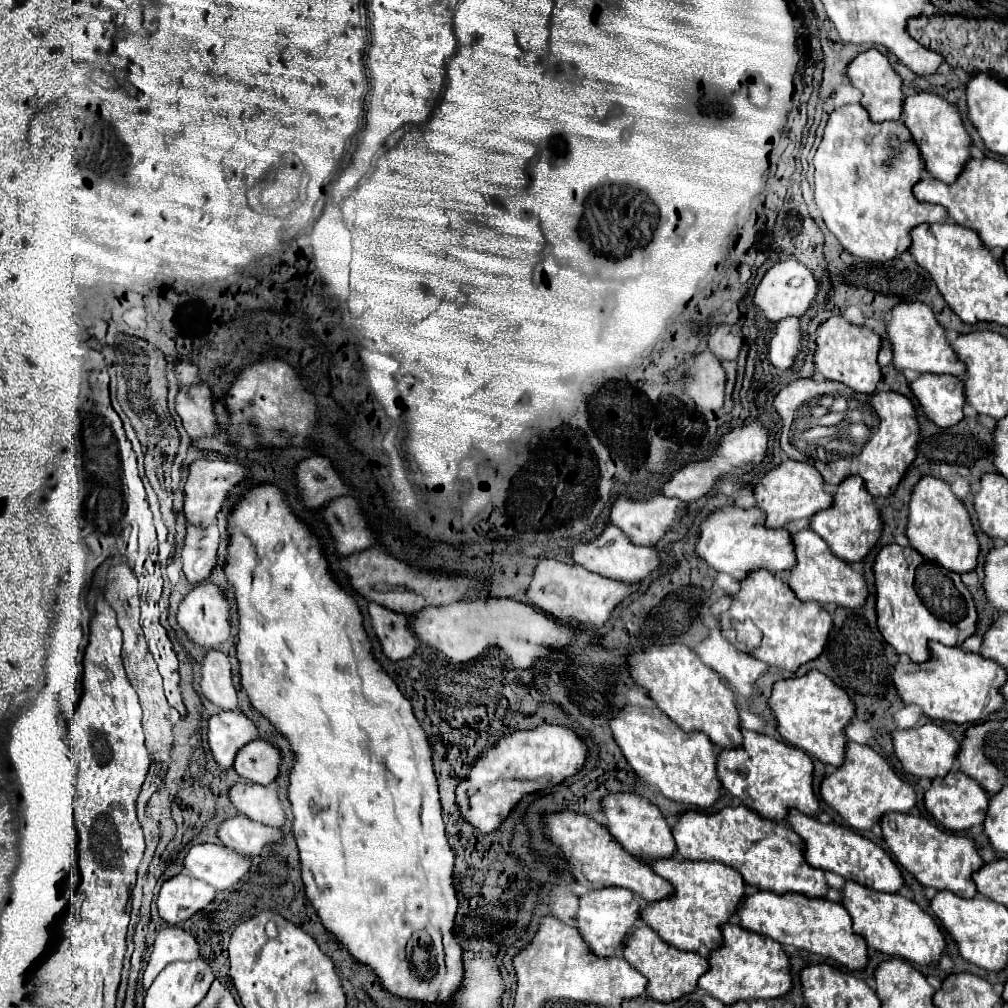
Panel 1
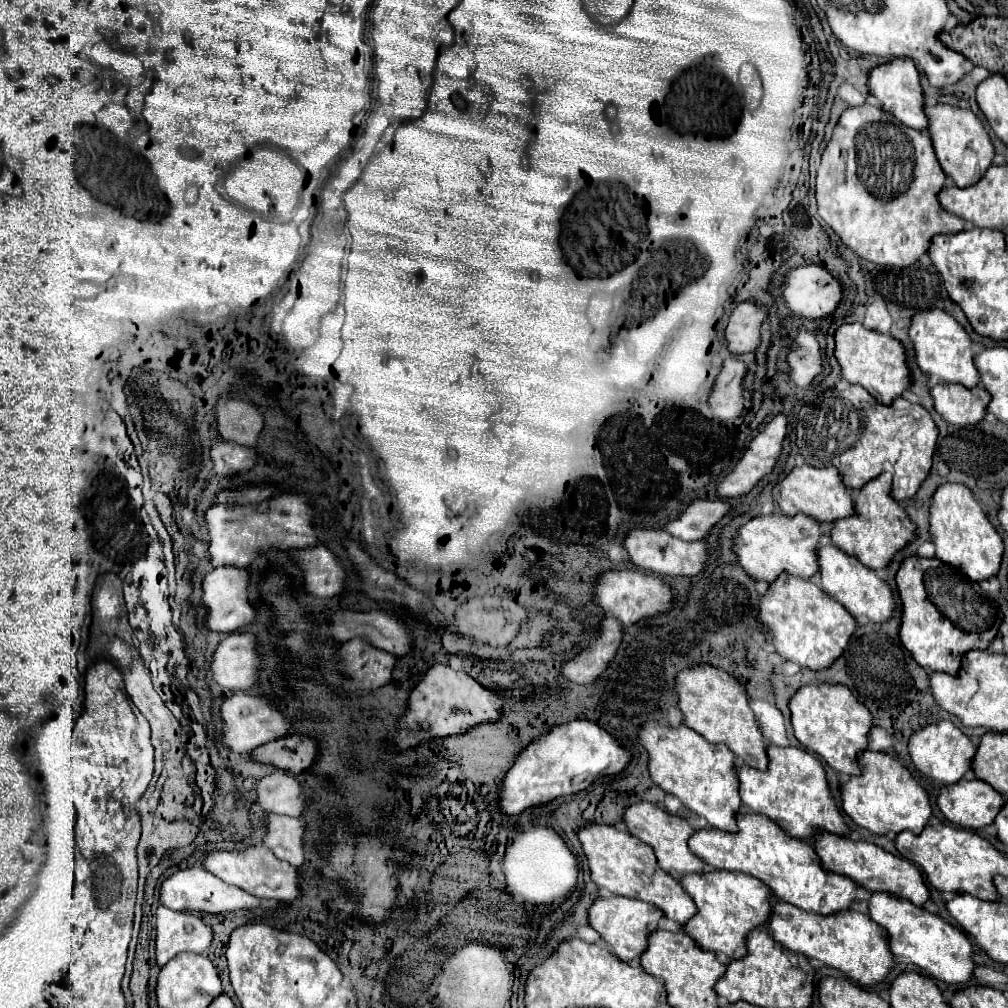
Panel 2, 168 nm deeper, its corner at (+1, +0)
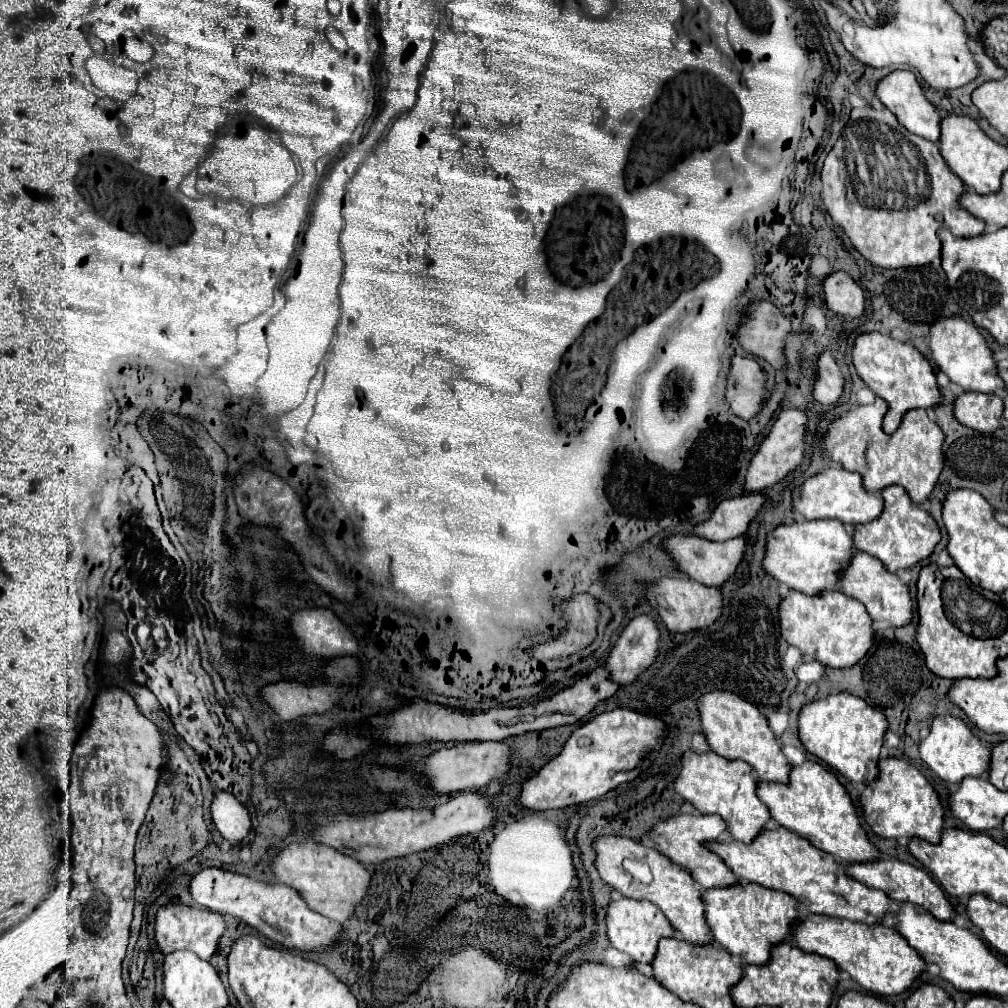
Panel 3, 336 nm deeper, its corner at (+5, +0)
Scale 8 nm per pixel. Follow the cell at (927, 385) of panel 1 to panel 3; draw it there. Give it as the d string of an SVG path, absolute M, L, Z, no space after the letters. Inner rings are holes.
M963 392L955 396L953 414L957 422L979 432L993 432L999 426L1003 412L1003 400L997 394L981 392Z

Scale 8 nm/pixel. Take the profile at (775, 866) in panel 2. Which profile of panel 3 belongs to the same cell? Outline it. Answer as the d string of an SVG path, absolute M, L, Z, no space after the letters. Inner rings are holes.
M779 826L765 828L751 844L741 844L737 840L709 842L709 852L715 852L725 866L737 876L737 880L755 882L761 886L769 886L773 890L783 890L791 894L801 906L811 904L811 912L827 914L831 918L847 918L865 924L875 924L887 912L887 896L881 890L869 888L851 876L845 874L841 862L819 848L811 846L809 840L797 836L795 832Z

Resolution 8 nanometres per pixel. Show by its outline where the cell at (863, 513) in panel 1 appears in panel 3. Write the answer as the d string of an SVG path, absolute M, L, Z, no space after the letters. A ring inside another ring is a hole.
M895 484L887 486L887 488L883 488L881 494L883 494L883 502L885 502L881 516L867 524L855 524L853 546L857 550L867 552L867 554L875 556L877 560L881 560L881 564L889 572L897 572L901 568L911 568L913 564L917 564L919 560L927 558L933 552L937 542L941 540L939 528L925 510L917 508L909 500L909 496L905 496L905 490L901 486L895 486Z

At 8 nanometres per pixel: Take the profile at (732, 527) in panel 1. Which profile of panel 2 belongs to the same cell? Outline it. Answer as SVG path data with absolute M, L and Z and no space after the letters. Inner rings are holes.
M803 514L757 516L737 532L735 552L739 556L739 564L743 566L743 570L749 572L749 576L755 580L773 582L783 572L789 576L799 576L803 580L809 580L819 572L817 550L823 536L825 532L821 530L821 522Z

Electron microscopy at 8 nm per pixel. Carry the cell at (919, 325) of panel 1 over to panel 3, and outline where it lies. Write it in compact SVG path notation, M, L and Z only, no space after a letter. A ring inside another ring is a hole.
M943 318L931 324L929 338L927 338L931 358L939 370L943 370L951 382L959 384L963 390L973 390L973 392L1001 392L1003 382L997 376L995 370L995 360L991 358L991 350L985 344L985 338L981 332L965 322L963 318Z

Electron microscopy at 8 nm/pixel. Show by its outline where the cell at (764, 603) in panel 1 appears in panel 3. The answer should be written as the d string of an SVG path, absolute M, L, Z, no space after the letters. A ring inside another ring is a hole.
M789 592L779 604L779 624L787 644L799 648L801 654L821 662L825 668L847 668L871 648L873 622L867 610L861 602L841 592L821 592L815 596Z

